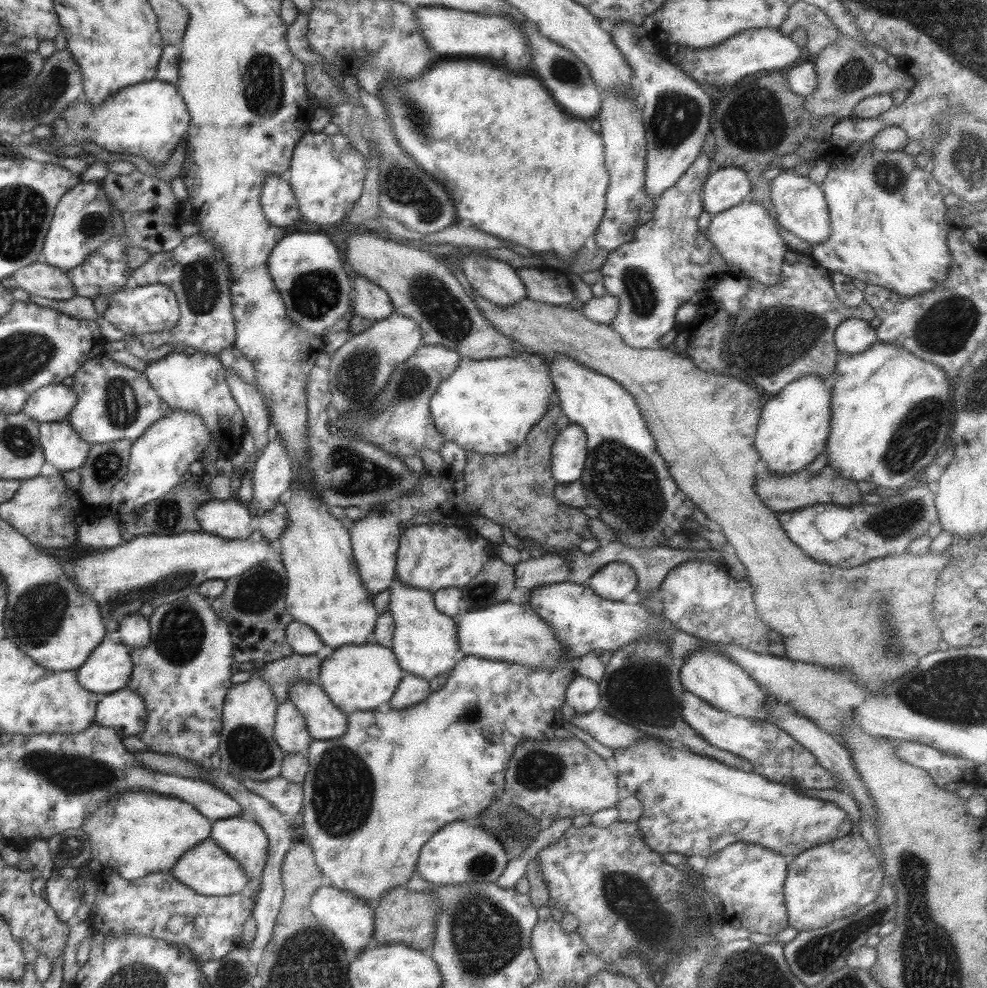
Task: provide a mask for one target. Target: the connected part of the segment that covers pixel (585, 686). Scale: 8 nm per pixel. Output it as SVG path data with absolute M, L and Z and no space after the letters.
M576 675L564 692L564 703L575 710L575 715L591 712L599 706L598 683Z

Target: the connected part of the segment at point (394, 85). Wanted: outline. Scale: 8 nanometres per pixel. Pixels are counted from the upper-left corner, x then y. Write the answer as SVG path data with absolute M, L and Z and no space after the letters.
M467 58L467 62L465 60L449 60L449 62L437 62L437 64L433 62L432 64L433 66L426 68L419 78L415 78L411 82L399 84L394 80L385 80L377 91L377 98L387 111L391 130L398 145L403 152L407 152L415 160L415 164L423 172L427 172L431 178L435 178L445 188L445 192L451 196L451 202L455 206L457 222L463 220L472 228L477 228L495 239L502 240L504 244L521 246L535 254L537 252L553 254L553 256L557 256L558 260L566 262L569 266L572 256L582 248L586 239L595 233L595 228L599 226L604 213L608 174L604 165L601 137L591 131L591 128L587 126L588 121L577 119L568 113L563 114L557 108L557 104L551 100L549 92L543 88L542 83L525 73L512 74L481 59Z

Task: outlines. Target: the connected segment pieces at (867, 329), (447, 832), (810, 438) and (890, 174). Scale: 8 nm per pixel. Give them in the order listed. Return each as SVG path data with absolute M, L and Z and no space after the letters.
M848 318L835 327L833 344L836 353L859 354L878 342L875 331L868 321Z
M467 819L456 820L442 826L425 841L425 844L420 848L414 870L420 878L436 885L494 882L503 872L508 859L504 846L493 833L481 828L479 824L471 824Z
M803 376L785 385L761 407L753 447L765 469L775 475L791 475L805 469L823 452L829 436L830 380Z
M857 142L847 148L835 148L828 155L831 165L822 184L826 209L829 215L830 233L827 241L810 247L812 259L835 272L861 280L863 284L875 285L894 292L897 296L911 298L927 292L945 280L950 265L950 252L946 246L951 225L944 220L947 206L941 198L944 190L913 156L901 151L881 152L872 142Z

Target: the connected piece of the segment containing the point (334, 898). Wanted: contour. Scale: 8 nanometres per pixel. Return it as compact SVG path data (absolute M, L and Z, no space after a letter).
M325 883L310 896L309 910L316 922L329 930L343 950L361 952L372 945L374 911L367 903L346 890L339 890Z

